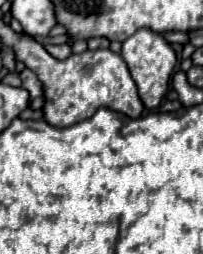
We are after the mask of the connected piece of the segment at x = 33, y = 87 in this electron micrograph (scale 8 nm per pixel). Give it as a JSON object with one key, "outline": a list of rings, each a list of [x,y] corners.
{"outline":[[[19,74],[21,82],[23,82],[23,88],[29,92],[29,98],[35,100],[37,96],[43,94],[43,88],[41,88],[41,82],[37,80],[35,74]]]}

